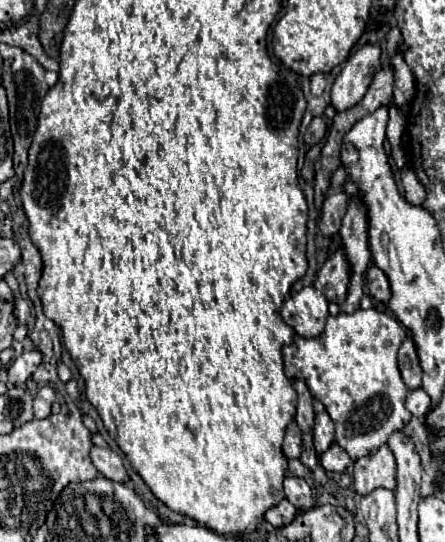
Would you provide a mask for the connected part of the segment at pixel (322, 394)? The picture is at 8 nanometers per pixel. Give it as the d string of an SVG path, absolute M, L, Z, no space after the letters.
M371 307L351 315L339 313L337 317L329 317L319 337L303 339L295 335L293 341L283 347L285 375L289 379L303 379L313 397L323 401L335 423L335 443L339 443L353 461L375 453L387 443L393 431L405 425L405 397L409 389L397 369L397 349L405 337L405 329L393 315L379 313Z

